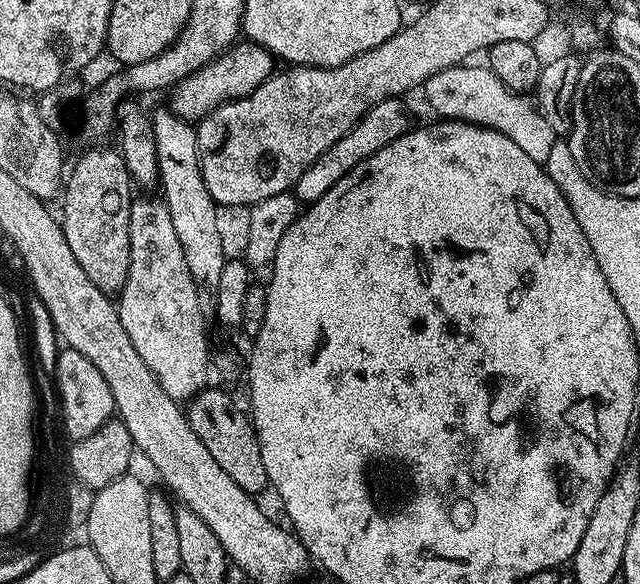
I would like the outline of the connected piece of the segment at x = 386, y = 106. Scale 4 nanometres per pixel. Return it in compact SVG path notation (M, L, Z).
M398 98L371 106L371 110L367 110L367 114L363 114L363 118L359 118L359 122L355 122L355 126L351 126L351 130L347 130L347 134L343 134L339 142L335 142L335 146L319 154L319 158L315 158L315 162L307 166L303 174L299 174L295 185L298 201L305 206L315 203L319 198L323 198L323 194L327 194L327 190L331 190L331 186L335 186L335 182L339 182L339 178L359 166L359 162L375 154L375 150L383 150L383 146L395 142L395 138L399 138L404 132L410 131L411 123L409 124L409 112L405 109L405 102L404 99Z

